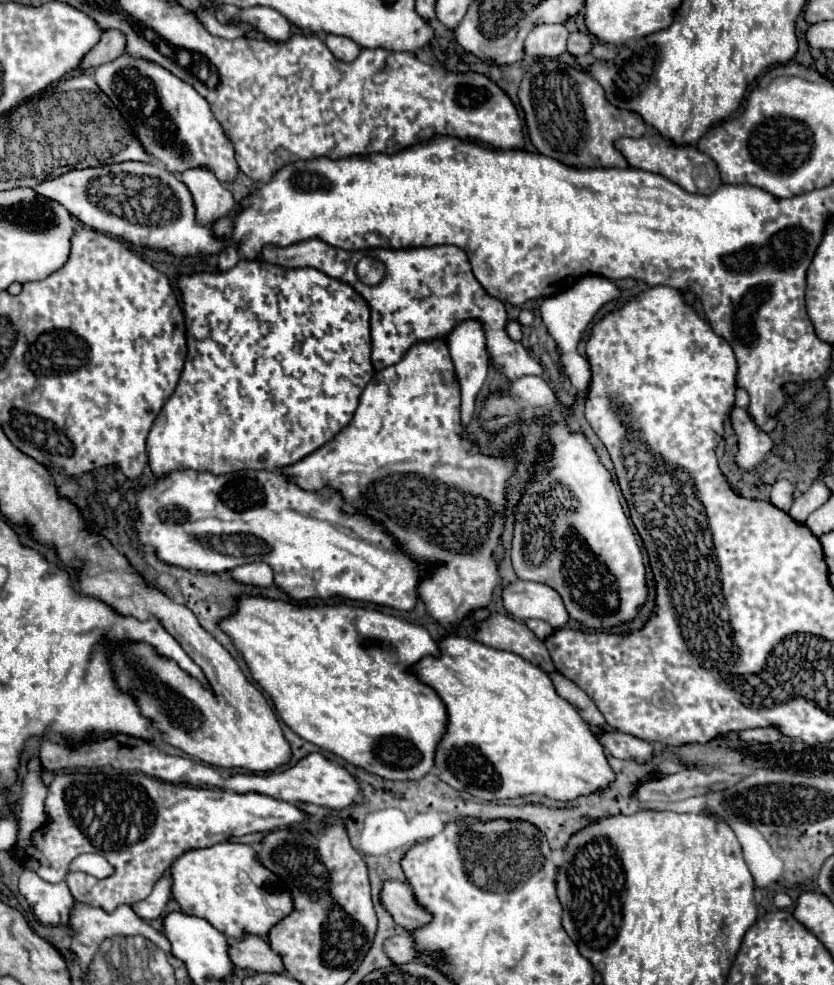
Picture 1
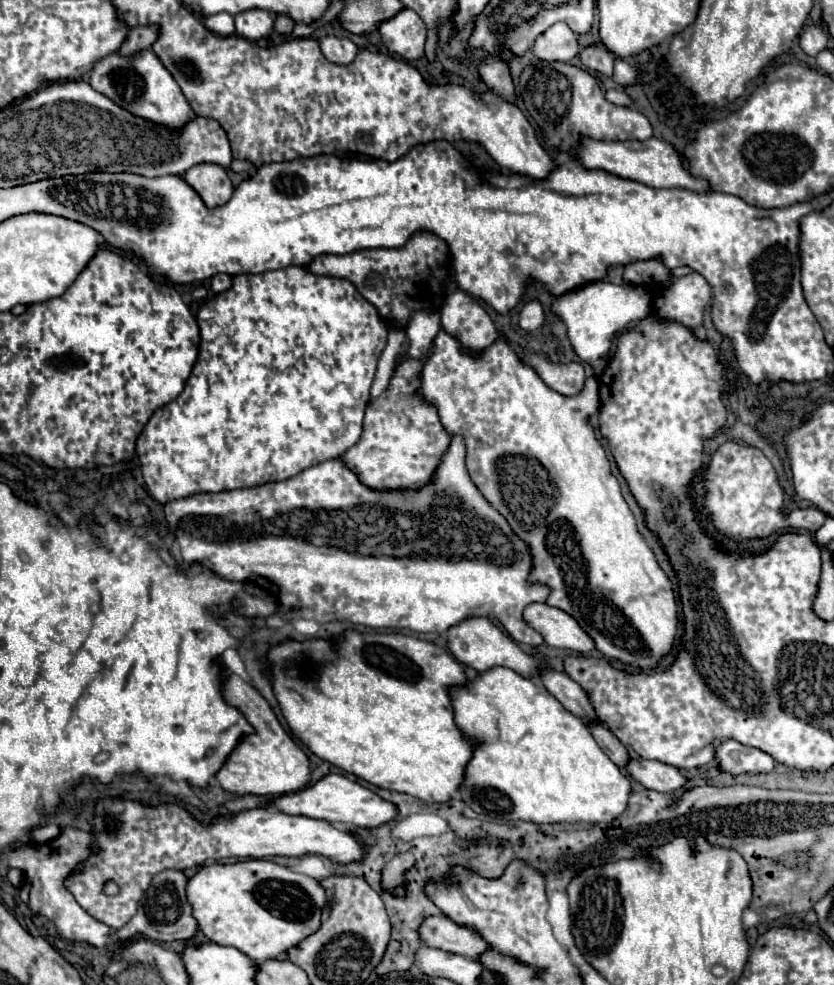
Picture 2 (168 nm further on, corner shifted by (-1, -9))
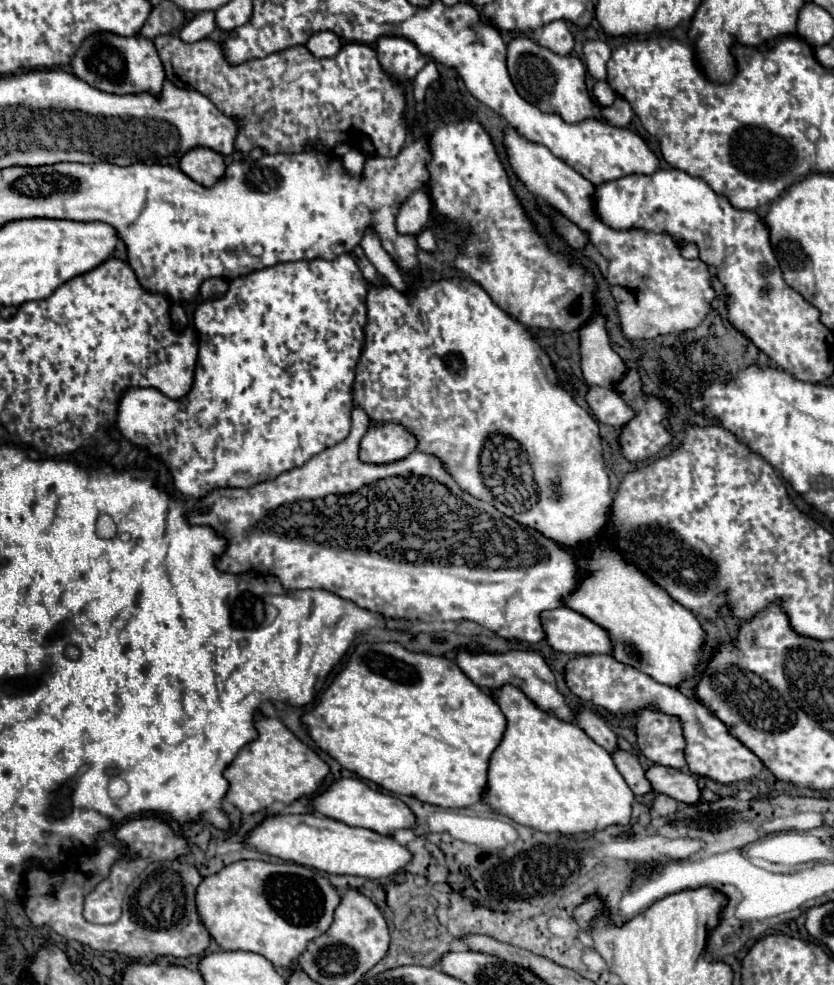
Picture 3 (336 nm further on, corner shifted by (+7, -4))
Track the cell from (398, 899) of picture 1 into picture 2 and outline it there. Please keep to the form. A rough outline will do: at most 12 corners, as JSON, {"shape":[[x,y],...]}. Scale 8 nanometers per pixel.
{"shape":[[444,915],[420,923],[424,945],[464,957],[486,951],[486,941]]}

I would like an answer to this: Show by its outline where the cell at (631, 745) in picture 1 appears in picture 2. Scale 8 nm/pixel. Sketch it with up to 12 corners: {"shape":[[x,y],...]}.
{"shape":[[630,757],[626,773],[646,789],[686,787],[676,767]]}

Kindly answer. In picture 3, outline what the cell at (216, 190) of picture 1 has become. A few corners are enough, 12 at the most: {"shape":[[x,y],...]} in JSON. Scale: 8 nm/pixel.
{"shape":[[192,148],[180,170],[202,186],[224,176],[222,154]]}

